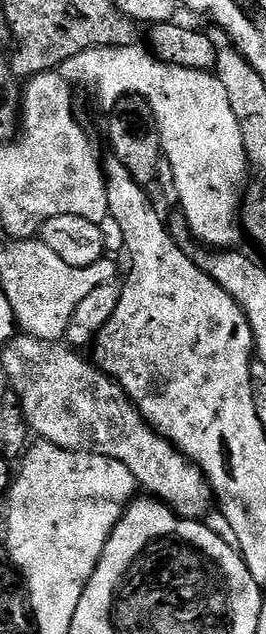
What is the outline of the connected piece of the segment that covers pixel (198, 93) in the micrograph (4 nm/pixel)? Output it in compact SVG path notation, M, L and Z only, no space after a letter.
M136 45L133 47L100 47L93 51L83 51L80 55L75 55L69 61L65 61L58 67L58 72L72 85L84 83L93 94L99 98L99 103L104 109L110 109L119 102L120 99L125 99L129 95L137 95L149 105L149 109L155 118L155 127L159 130L159 146L163 148L163 158L167 159L169 165L173 169L173 178L177 185L177 194L179 196L178 209L172 211L166 220L168 231L175 241L180 246L186 246L191 235L195 239L200 239L207 247L231 247L238 241L241 236L241 195L239 199L239 190L243 187L243 177L249 173L249 164L247 154L245 153L245 145L241 142L241 129L237 126L237 117L233 117L233 108L229 106L229 97L225 94L225 85L221 85L219 76L211 71L194 71L193 69L185 69L184 67L174 67L168 63L163 63L155 58L150 50L144 49L142 46Z

